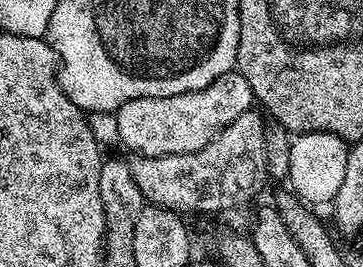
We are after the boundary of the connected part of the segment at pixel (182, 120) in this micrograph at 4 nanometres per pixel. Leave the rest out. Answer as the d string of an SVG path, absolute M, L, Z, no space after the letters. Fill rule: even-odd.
M237 71L221 75L209 87L201 87L197 91L189 91L181 95L169 95L168 97L142 97L141 99L129 99L120 109L113 114L115 129L123 140L127 149L132 149L132 154L141 157L160 157L161 155L181 155L192 153L201 147L208 145L220 131L229 127L233 119L245 115L245 111L252 108L253 98L251 88L247 80Z

